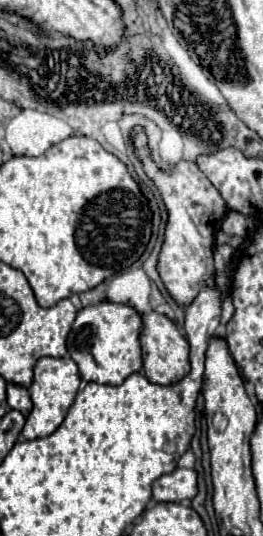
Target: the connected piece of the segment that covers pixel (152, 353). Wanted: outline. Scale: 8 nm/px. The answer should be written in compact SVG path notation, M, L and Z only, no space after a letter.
M142 313L142 331L140 331L140 347L142 347L142 361L144 361L144 375L150 383L158 385L172 385L180 381L188 371L188 341L180 335L176 325L158 313Z

